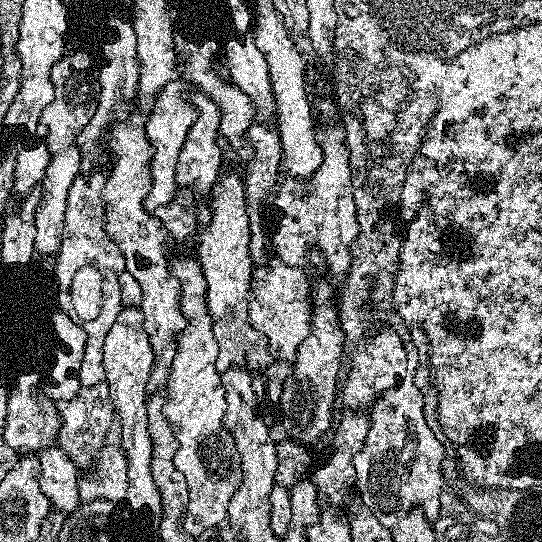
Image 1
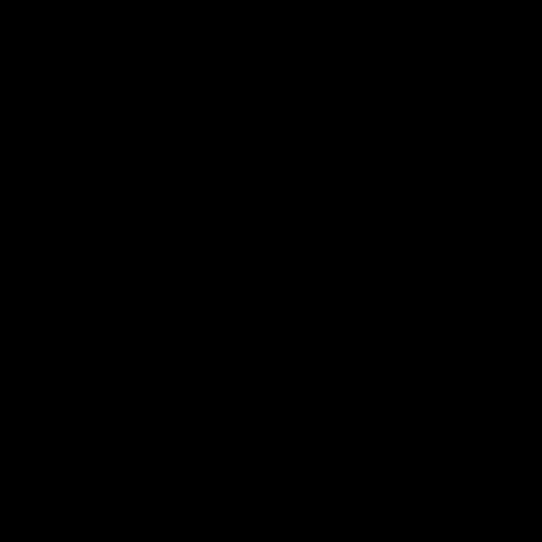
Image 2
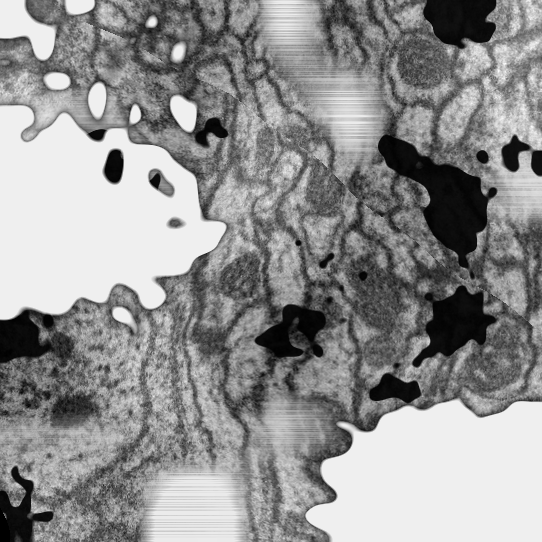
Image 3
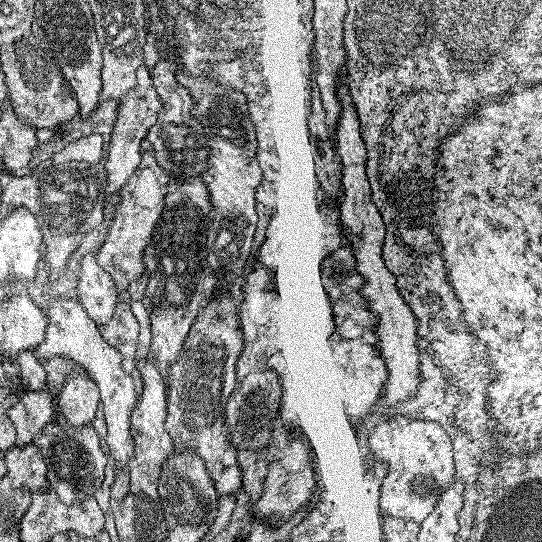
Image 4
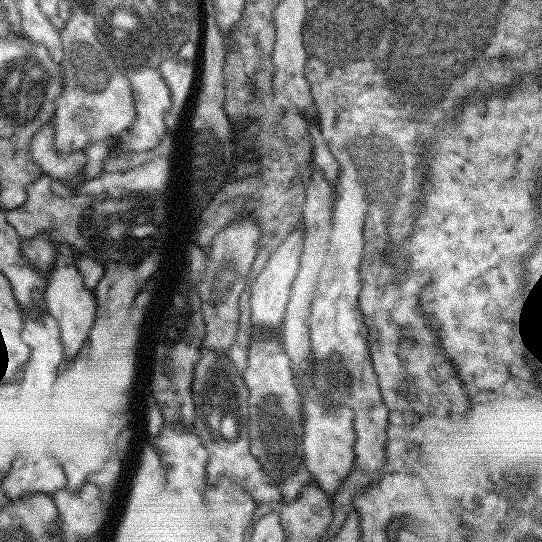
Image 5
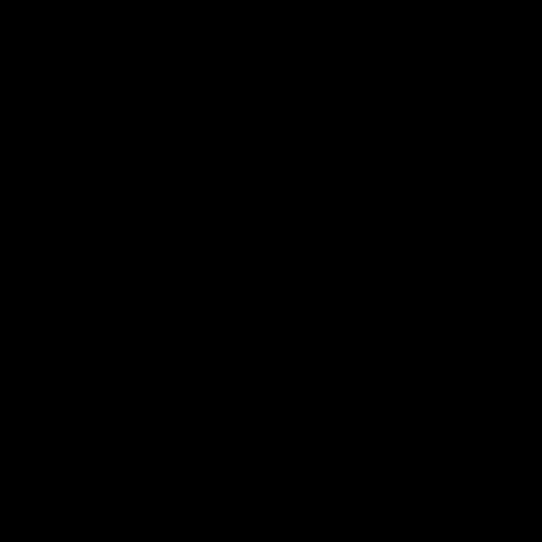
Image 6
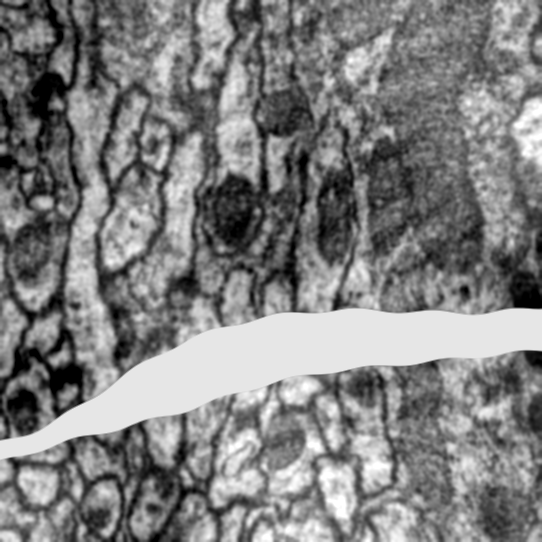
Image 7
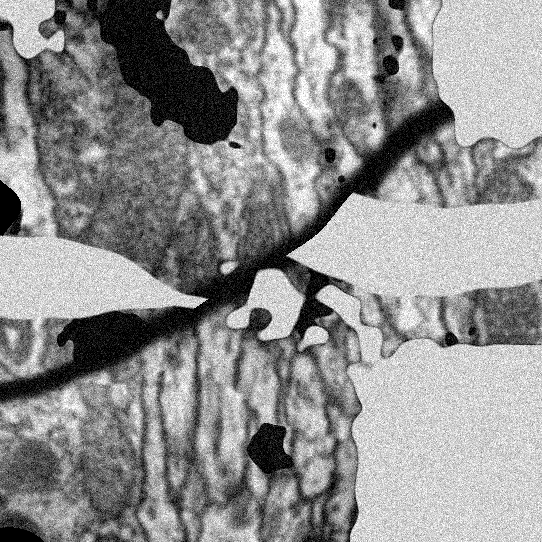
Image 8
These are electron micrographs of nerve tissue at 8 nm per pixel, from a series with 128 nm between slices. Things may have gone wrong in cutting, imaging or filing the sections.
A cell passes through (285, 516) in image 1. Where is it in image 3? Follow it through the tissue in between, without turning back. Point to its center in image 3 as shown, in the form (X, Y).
(243, 7)

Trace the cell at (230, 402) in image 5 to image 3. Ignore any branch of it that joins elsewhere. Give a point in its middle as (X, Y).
(327, 181)

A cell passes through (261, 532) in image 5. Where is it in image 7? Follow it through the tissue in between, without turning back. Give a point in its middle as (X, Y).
(262, 538)

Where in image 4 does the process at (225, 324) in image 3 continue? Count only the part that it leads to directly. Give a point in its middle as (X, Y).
(356, 370)

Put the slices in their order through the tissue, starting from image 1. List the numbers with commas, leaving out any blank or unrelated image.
1, 3, 4, 5, 7, 8

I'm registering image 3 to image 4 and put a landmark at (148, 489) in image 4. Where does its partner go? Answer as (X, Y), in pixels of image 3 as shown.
(339, 51)

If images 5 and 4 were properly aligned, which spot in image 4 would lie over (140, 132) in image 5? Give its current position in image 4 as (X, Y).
(77, 121)

